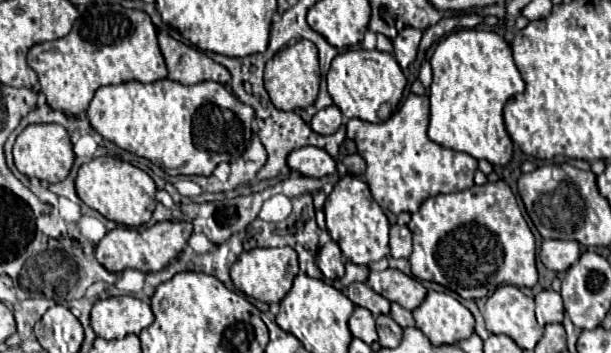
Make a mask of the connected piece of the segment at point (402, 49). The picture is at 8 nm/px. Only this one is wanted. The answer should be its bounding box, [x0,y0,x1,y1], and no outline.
[393,27,421,69]

